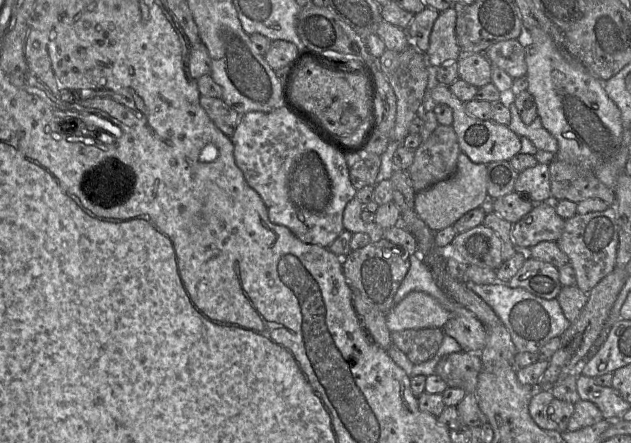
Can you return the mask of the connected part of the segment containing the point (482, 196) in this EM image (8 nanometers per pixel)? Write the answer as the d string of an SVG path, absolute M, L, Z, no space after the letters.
M461 153L456 171L450 178L415 194L414 210L419 218L433 232L436 232L451 227L464 214L486 206L489 201L486 165L474 163L464 153Z

